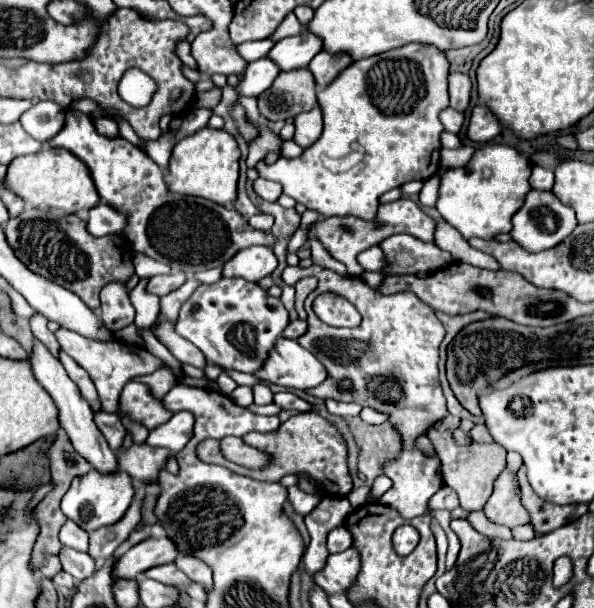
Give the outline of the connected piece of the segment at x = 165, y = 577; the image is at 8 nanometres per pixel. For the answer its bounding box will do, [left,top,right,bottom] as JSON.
[144,564,192,592]

